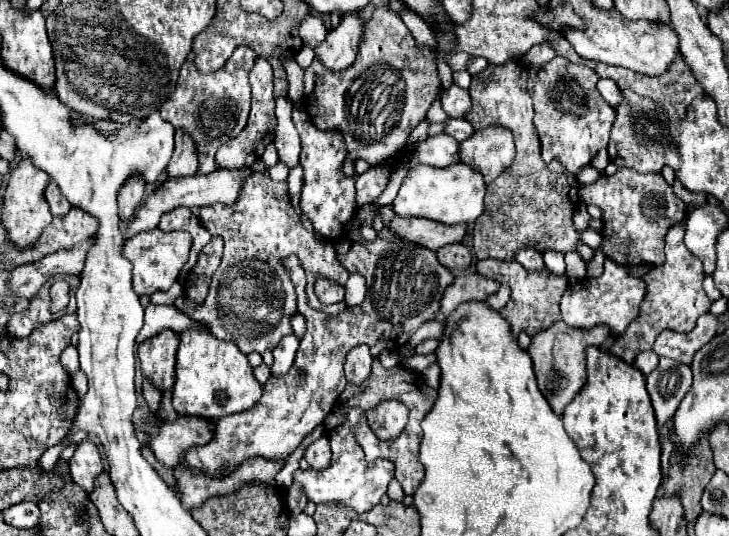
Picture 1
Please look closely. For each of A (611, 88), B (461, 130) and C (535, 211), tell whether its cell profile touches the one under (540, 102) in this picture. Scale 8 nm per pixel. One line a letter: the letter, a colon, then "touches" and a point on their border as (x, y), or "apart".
A: touches (600, 93)
B: apart
C: touches (537, 133)

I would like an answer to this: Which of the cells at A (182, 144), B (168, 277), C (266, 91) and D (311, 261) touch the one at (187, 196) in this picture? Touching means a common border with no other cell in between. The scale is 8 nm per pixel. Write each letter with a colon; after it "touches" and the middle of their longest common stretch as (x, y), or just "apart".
A: touches (182, 177)
B: touches (140, 231)
C: touches (233, 169)
D: touches (234, 200)

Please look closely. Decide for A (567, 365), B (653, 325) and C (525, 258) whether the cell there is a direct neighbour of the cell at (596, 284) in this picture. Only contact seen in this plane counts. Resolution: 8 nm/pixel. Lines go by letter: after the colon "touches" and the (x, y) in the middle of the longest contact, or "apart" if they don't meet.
A: touches (588, 328)
B: touches (639, 308)
C: apart

